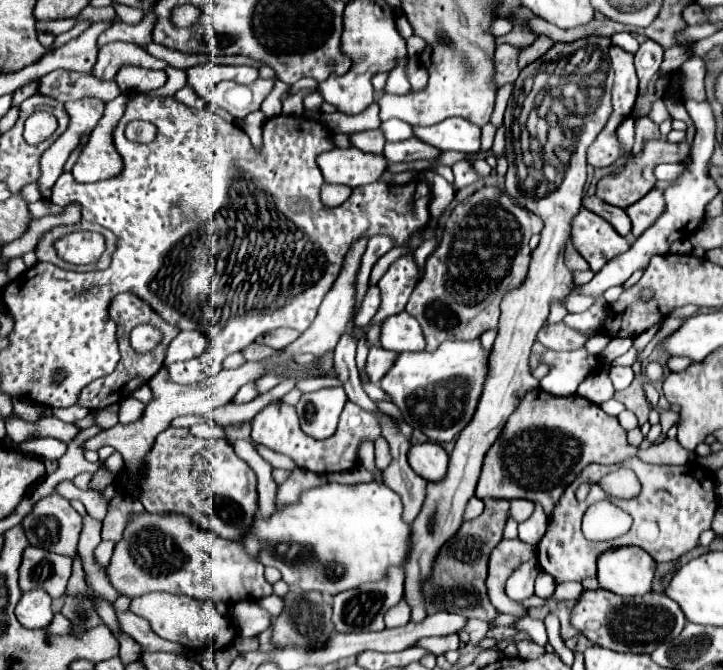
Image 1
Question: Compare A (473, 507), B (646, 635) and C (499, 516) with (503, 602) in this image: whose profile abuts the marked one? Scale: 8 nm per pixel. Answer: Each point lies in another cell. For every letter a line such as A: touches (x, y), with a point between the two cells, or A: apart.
A: apart
B: apart
C: touches (486, 579)

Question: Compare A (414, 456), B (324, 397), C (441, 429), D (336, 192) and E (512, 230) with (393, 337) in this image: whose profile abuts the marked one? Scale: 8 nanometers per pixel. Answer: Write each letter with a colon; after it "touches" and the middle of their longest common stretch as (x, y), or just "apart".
A: apart
B: apart
C: touches (411, 351)
D: apart
E: touches (419, 325)

